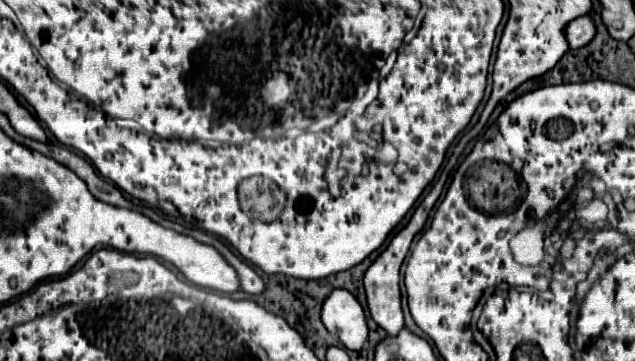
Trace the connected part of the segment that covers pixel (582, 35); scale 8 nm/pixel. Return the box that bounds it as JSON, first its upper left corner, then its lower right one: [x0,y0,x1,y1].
[567,16,597,50]

